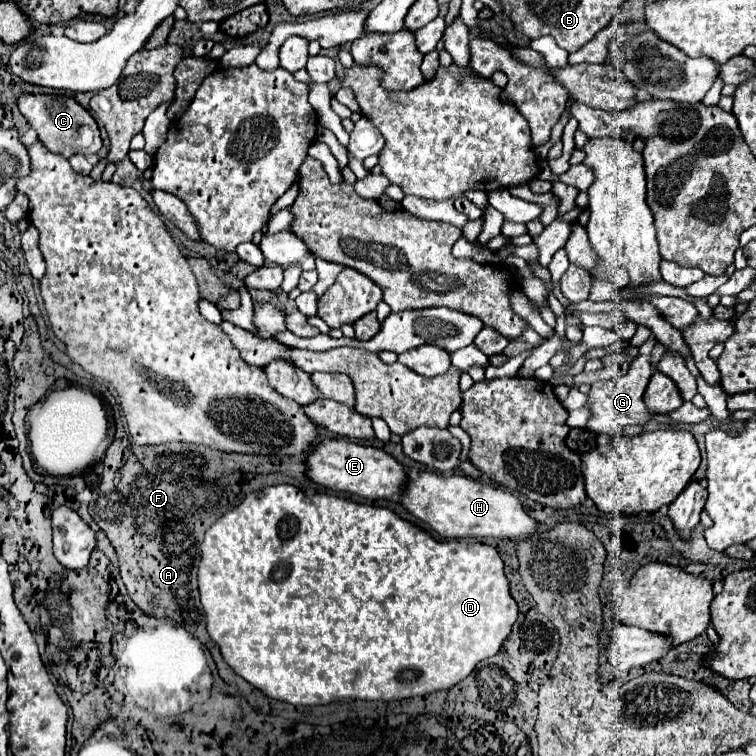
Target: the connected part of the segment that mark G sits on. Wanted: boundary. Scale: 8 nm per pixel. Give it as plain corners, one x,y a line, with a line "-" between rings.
649,336
649,340
645,340
639,346
639,356
631,362
625,376
611,378
611,380
599,380
591,385
586,403
593,410
593,418
587,424
587,428
591,432
609,434
611,438
617,438
617,432
621,428
625,428
629,424
645,424
651,418
651,412
647,410
647,406
643,402
643,392
645,392
645,386
649,384
649,376
653,374
651,364
649,364
653,346
655,346
655,336

